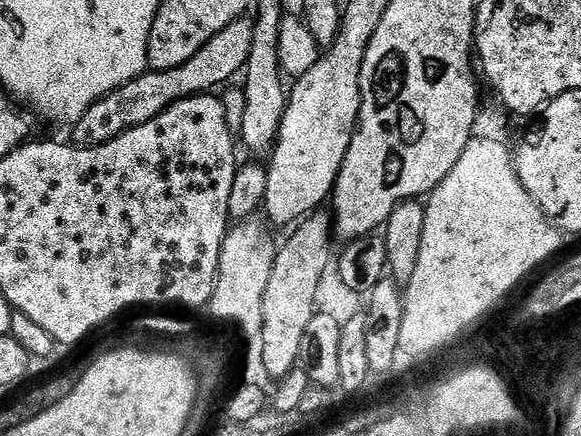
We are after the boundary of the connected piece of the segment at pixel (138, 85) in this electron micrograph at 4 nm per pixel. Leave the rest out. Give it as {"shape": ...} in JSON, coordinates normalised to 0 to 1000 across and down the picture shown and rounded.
{"shape":[[[423,37],[391,55],[377,83],[363,83],[322,147],[308,147],[308,156],[286,161],[256,161],[232,183],[207,197],[198,211],[177,220],[134,275],[124,291],[124,323],[134,335],[169,335],[189,326],[213,298],[239,294],[239,284],[253,284],[274,266],[274,257],[286,252],[317,225],[337,216],[356,216],[399,190],[401,179],[417,167],[425,147],[425,128],[432,128],[432,92],[435,89],[434,39]]]}

